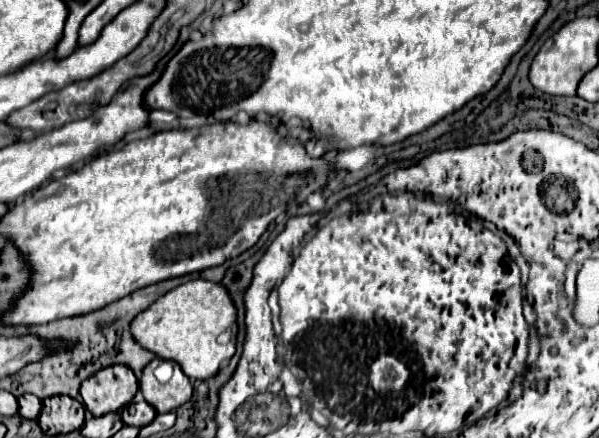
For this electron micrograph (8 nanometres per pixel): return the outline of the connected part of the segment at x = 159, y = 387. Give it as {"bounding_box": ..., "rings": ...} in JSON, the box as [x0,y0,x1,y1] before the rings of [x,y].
{"bounding_box":[140,358,192,414],"rings":[[[155,358],[142,370],[140,392],[142,392],[144,400],[150,406],[154,406],[154,410],[158,414],[164,414],[164,412],[178,410],[182,404],[186,404],[192,398],[192,382],[188,376],[184,376],[184,372],[178,366],[174,366],[174,374],[172,374],[170,382],[160,384],[154,378],[154,370],[160,362],[160,358]]]}

